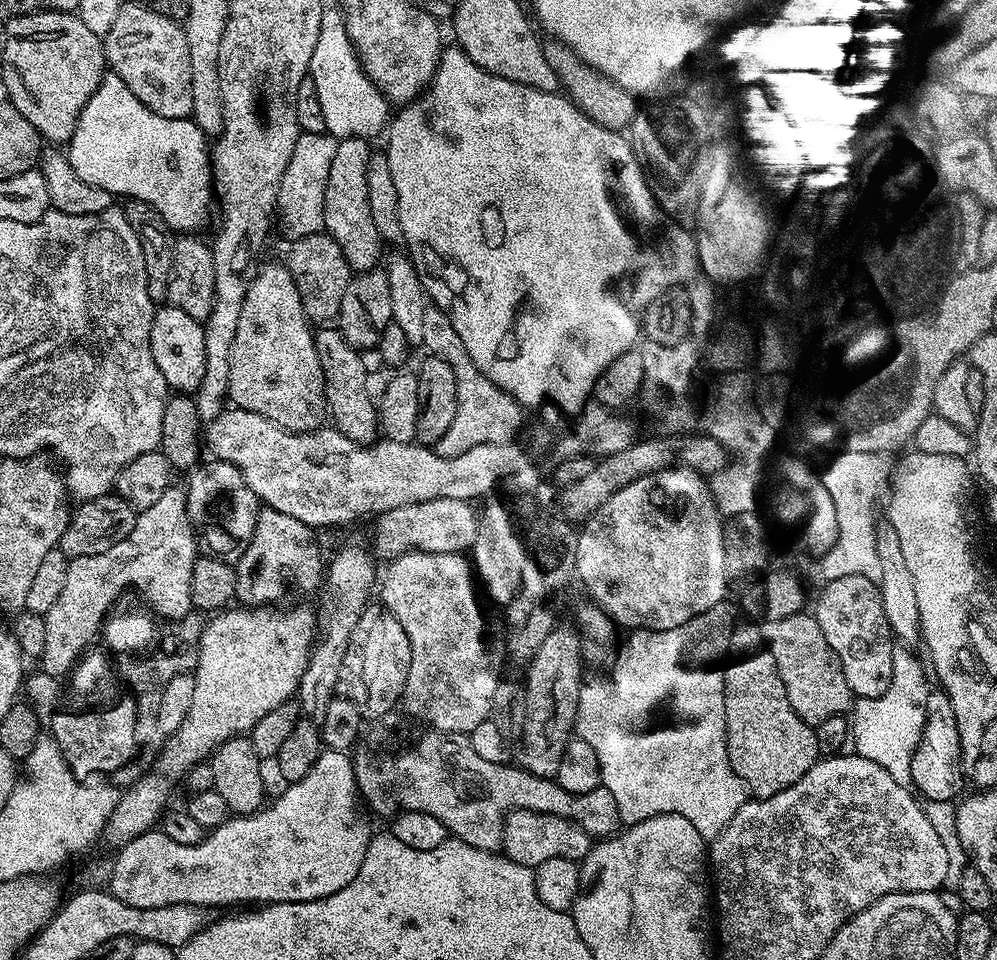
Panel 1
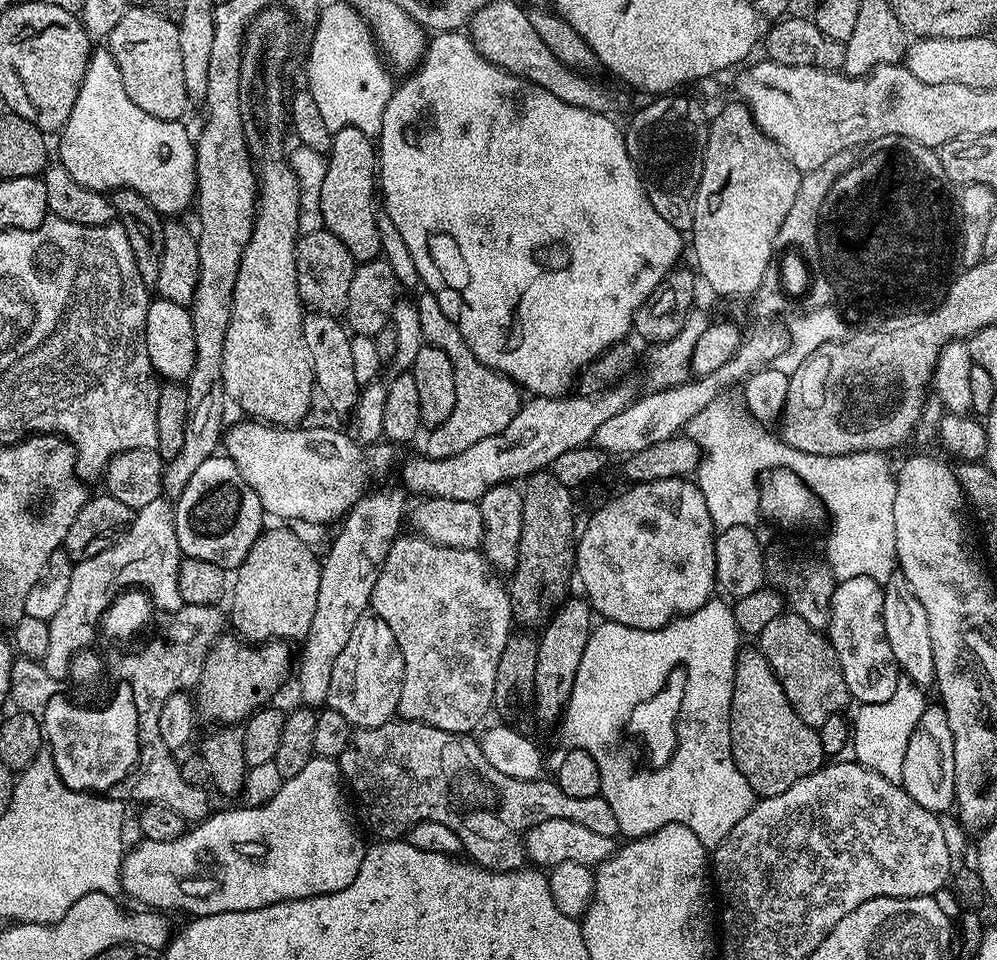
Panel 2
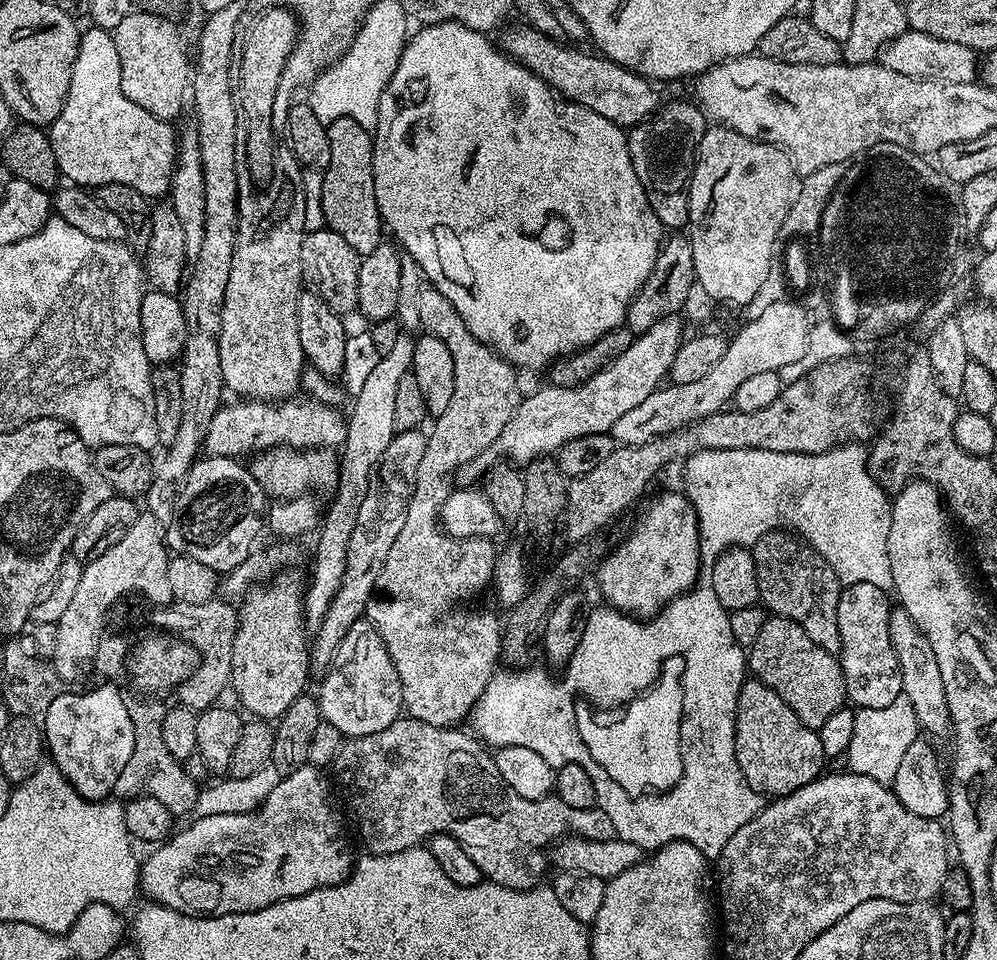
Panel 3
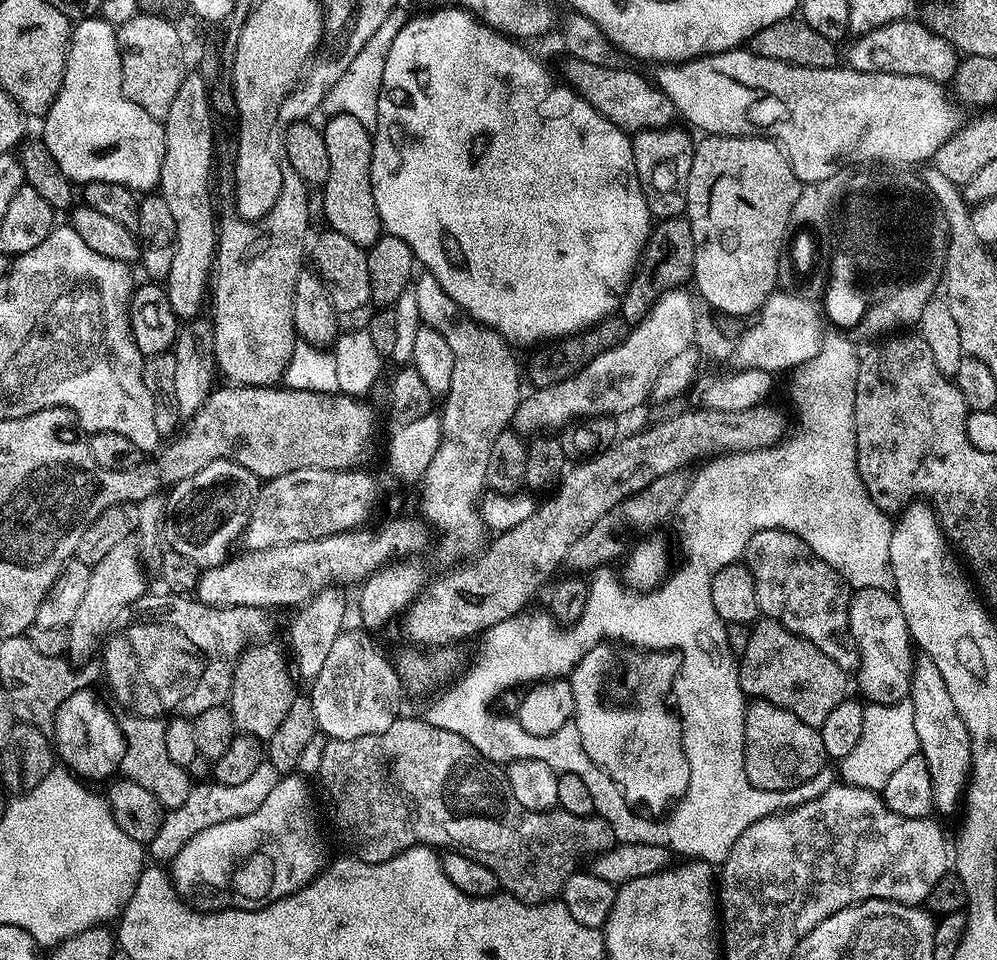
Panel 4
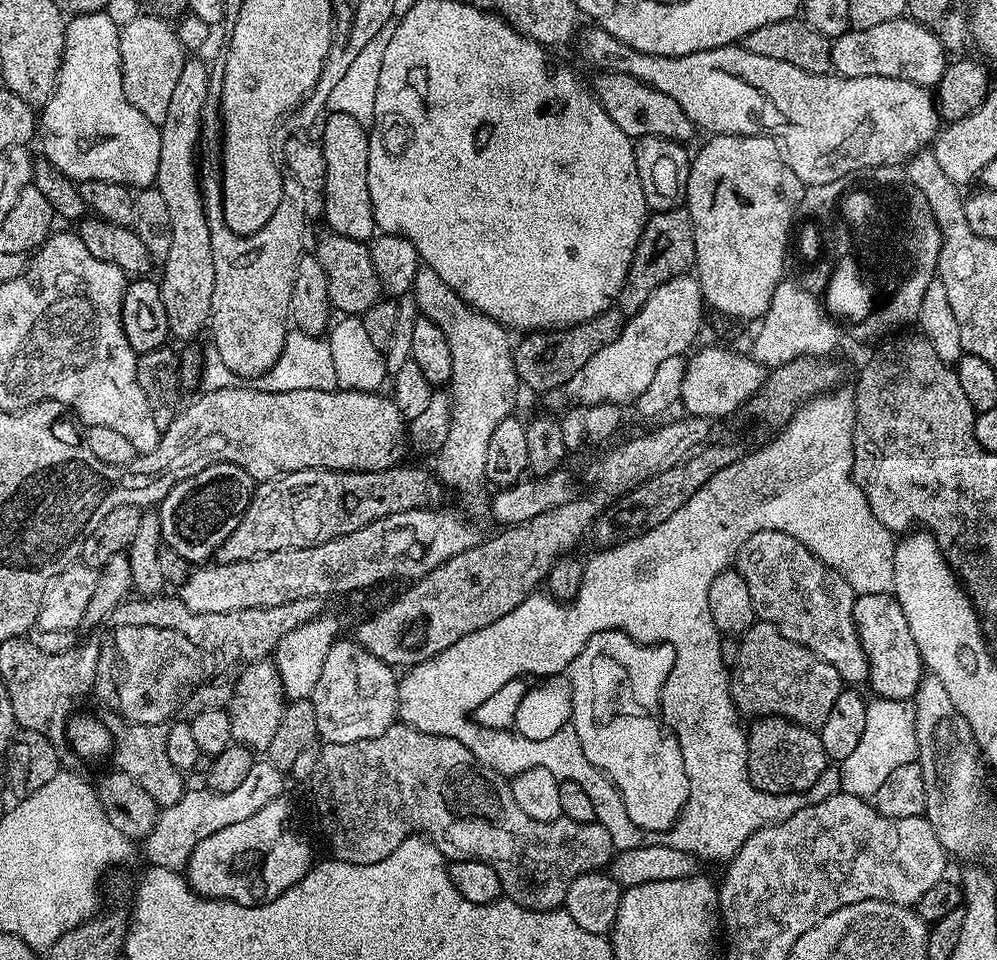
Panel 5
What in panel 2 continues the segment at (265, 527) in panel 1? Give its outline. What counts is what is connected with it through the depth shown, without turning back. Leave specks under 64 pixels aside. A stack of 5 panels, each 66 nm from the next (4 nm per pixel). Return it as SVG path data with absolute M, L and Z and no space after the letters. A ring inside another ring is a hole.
M269 527L260 533L240 567L235 569L230 584L231 627L233 624L239 639L252 646L269 640L303 641L318 604L322 565L319 555L316 556L294 531L288 529L291 527L280 527L284 528Z

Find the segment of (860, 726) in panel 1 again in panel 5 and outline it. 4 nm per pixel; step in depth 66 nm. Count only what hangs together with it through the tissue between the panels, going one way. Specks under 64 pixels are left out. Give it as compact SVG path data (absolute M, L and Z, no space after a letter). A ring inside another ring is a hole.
M869 699L866 710L866 730L862 730L862 738L857 748L850 754L850 758L846 758L839 765L839 787L852 796L871 797L882 786L882 782L886 782L886 778L894 774L894 770L898 770L898 766L906 766L916 759L916 712L912 709L911 703L907 700Z

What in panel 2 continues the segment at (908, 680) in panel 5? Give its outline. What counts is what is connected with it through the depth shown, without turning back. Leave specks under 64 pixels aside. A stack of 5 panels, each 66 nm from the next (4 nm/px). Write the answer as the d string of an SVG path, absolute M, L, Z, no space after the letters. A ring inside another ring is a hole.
M874 578L841 579L836 585L830 602L830 618L826 635L831 640L846 678L849 697L857 705L886 702L902 679L896 667L894 650L886 642L886 626L882 626L884 590Z

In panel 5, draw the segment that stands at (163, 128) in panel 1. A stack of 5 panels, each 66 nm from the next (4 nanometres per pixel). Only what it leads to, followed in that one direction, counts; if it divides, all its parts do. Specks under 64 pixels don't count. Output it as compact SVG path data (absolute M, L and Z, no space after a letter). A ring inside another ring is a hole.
M107 11L73 16L64 30L64 57L54 94L38 116L38 136L44 139L43 159L74 182L109 180L129 186L155 185L160 153L160 129L138 114L124 97L120 69L120 29L110 22Z

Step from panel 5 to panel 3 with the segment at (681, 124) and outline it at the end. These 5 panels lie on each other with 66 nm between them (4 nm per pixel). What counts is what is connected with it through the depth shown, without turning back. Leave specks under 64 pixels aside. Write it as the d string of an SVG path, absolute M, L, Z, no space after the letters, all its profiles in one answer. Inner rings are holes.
M517 23L513 28L505 27L499 33L499 47L505 56L511 56L513 60L525 64L539 80L546 82L553 92L563 96L565 100L572 100L578 106L586 106L586 110L602 114L602 118L625 130L641 124L661 107L662 99L656 93L657 85L653 81L615 64L603 54L591 56L588 52L579 52L579 47L569 46L537 29Z

